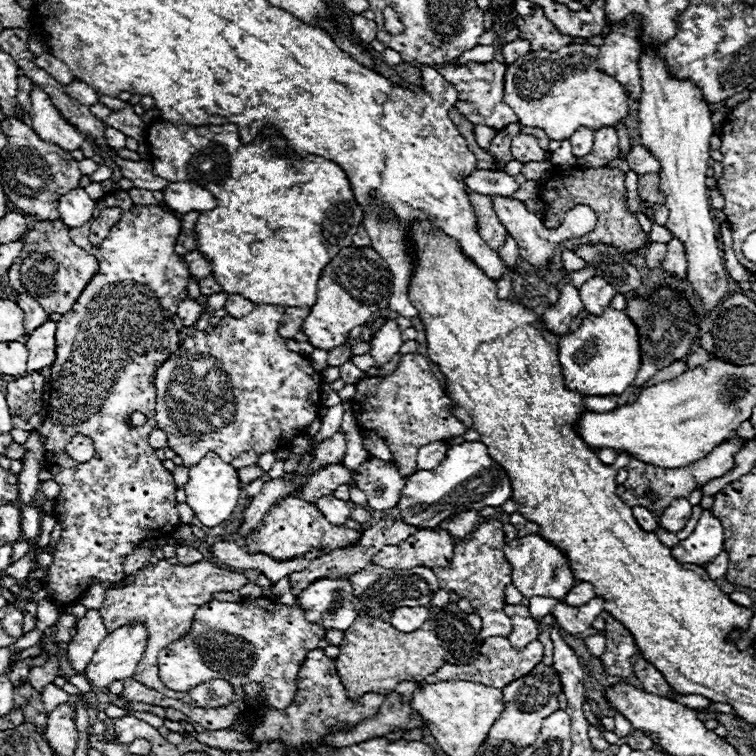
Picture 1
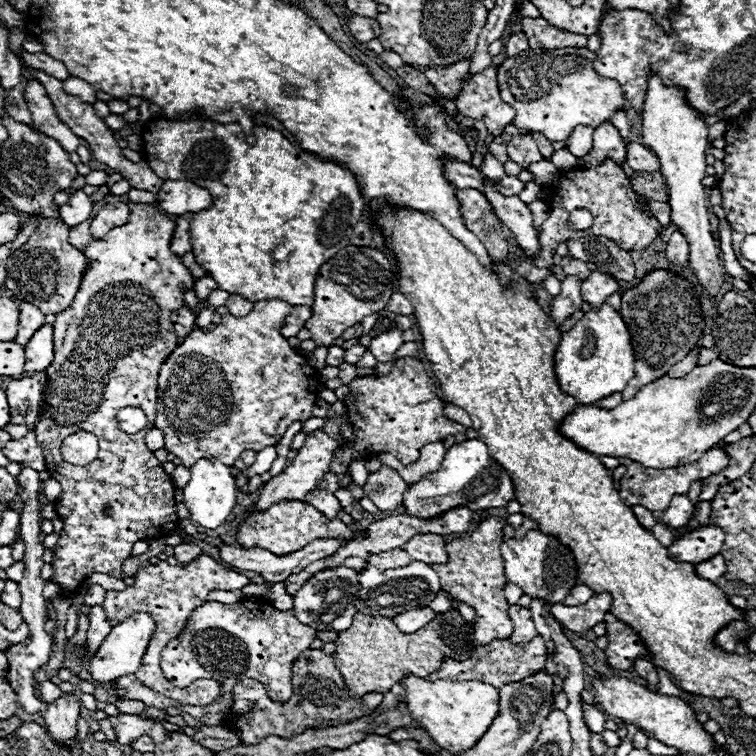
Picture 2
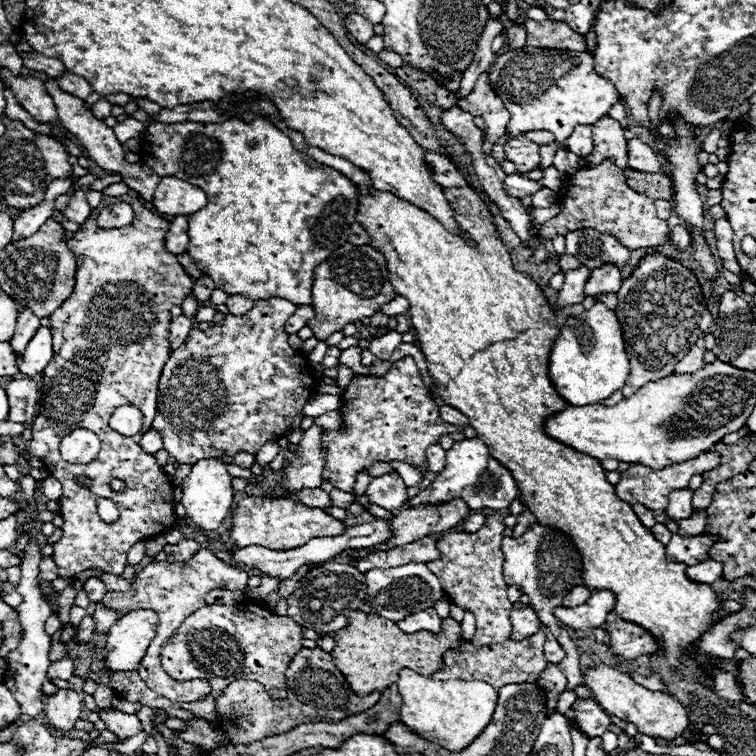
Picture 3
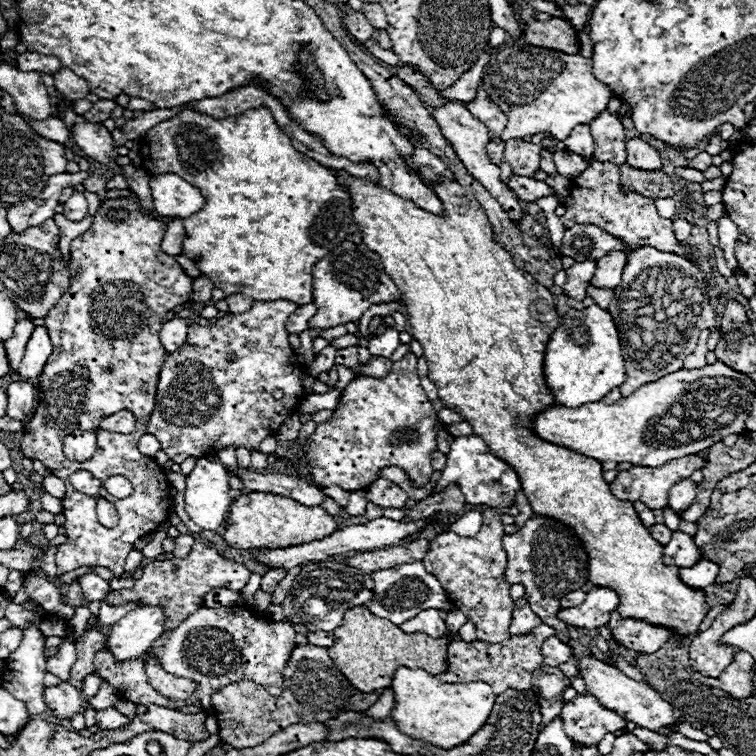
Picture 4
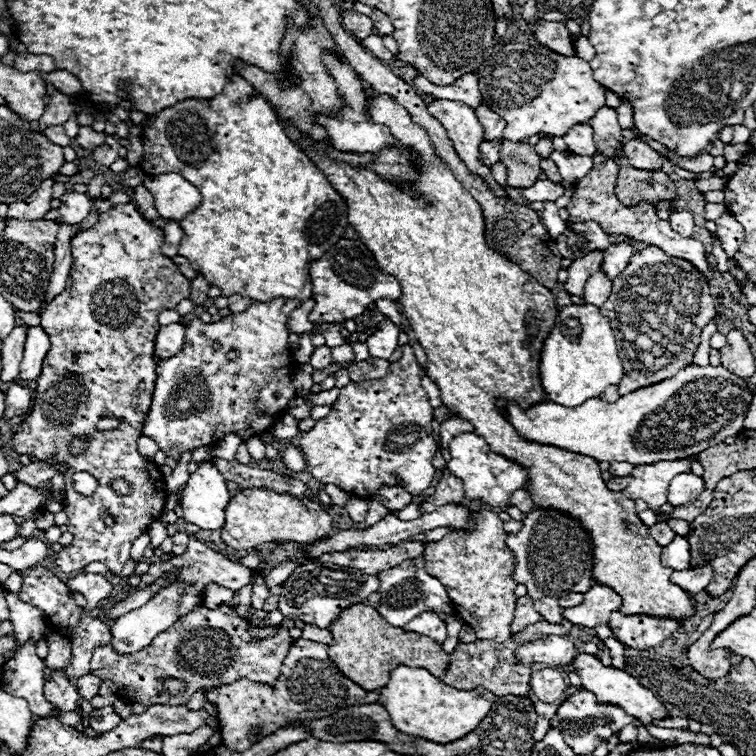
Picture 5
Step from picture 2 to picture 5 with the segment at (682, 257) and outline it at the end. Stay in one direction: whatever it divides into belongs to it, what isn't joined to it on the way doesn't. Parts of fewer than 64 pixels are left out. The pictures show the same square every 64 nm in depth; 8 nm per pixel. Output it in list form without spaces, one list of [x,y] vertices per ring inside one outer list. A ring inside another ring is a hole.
[[[674,212],[674,214],[670,216],[670,226],[672,226],[672,230],[676,230],[682,238],[692,236],[692,232],[694,232],[692,214],[688,214],[688,212]]]

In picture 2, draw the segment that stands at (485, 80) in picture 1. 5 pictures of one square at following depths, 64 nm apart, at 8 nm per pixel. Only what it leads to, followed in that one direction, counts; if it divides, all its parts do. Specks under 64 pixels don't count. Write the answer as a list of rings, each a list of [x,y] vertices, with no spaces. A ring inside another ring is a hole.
[[[488,66],[472,78],[466,74],[460,84],[456,108],[472,120],[482,120],[492,136],[498,136],[516,116],[516,112],[500,100],[498,66]]]

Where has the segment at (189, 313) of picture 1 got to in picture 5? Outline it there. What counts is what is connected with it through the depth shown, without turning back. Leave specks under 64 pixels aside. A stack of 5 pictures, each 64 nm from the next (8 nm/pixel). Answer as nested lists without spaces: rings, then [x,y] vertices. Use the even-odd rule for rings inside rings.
[[[174,322],[174,324],[168,324],[168,326],[162,326],[158,330],[158,336],[156,336],[156,356],[162,360],[162,358],[168,358],[172,354],[176,354],[184,342],[184,324],[180,322]]]

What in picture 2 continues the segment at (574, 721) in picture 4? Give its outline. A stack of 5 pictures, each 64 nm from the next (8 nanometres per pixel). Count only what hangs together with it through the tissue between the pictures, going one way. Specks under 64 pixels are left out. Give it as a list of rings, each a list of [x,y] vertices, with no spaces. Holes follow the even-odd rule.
[[[584,702],[582,704],[582,714],[584,714],[584,722],[590,728],[590,732],[604,732],[606,718],[604,718],[604,714],[596,706]]]

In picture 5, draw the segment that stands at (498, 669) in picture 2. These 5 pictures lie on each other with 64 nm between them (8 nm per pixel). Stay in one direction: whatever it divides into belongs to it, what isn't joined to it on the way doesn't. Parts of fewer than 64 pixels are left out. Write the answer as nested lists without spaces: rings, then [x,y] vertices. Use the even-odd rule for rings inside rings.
[[[540,620],[528,628],[524,628],[518,634],[512,634],[512,638],[508,638],[504,643],[497,643],[496,646],[484,640],[476,640],[470,644],[458,644],[456,652],[450,654],[450,664],[448,664],[448,672],[440,678],[440,682],[456,686],[456,688],[476,688],[478,684],[486,686],[488,690],[492,690],[496,696],[504,696],[504,694],[528,694],[530,692],[530,678],[532,678],[532,664],[520,664],[518,660],[514,660],[514,650],[522,644],[534,642],[540,636],[548,636],[548,634],[560,634],[566,636],[570,632],[572,624],[568,624],[566,620],[562,620],[560,624],[550,624],[546,620]]]

